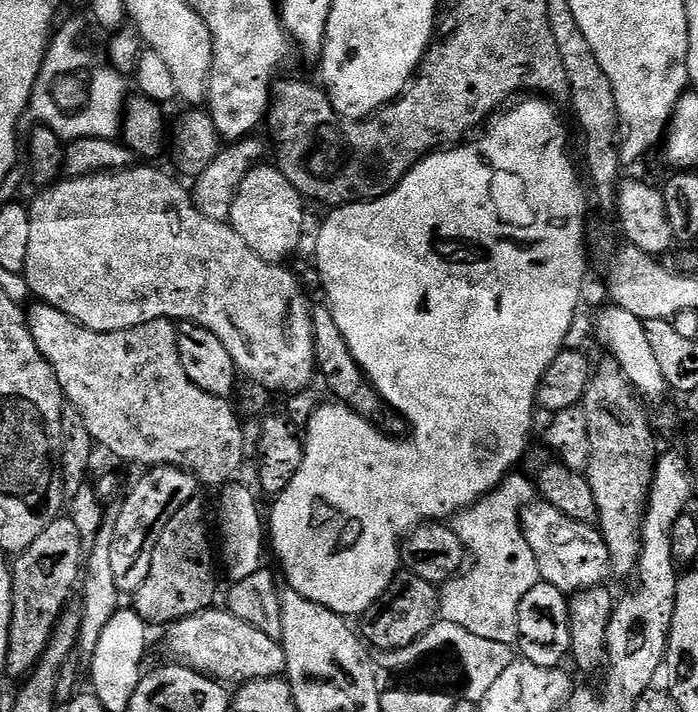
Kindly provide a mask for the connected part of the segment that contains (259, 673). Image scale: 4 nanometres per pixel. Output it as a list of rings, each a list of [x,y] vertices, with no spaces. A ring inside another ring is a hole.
[[[220,606],[207,608],[205,612],[190,618],[182,618],[167,625],[163,632],[164,648],[176,659],[173,661],[177,665],[193,668],[195,672],[202,672],[228,686],[239,686],[247,680],[258,678],[283,677],[288,666],[284,645],[277,637],[262,634],[258,626],[242,622],[242,618]]]

